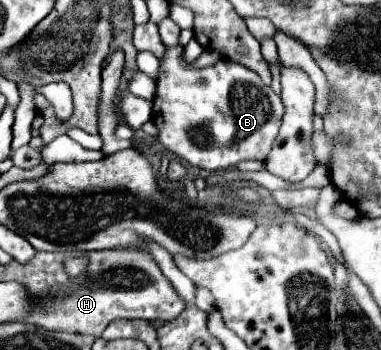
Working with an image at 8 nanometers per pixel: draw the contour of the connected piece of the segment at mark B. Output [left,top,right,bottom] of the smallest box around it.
[152,47,284,171]

